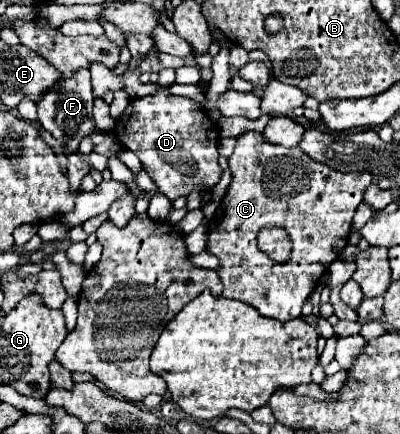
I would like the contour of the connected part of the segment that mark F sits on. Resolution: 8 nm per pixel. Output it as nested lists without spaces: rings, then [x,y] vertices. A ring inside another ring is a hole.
[[[77,70],[71,78],[61,78],[55,90],[47,90],[47,94],[43,94],[43,98],[39,98],[37,102],[37,120],[59,142],[69,142],[71,138],[81,140],[89,136],[95,130],[93,88],[91,88],[89,70]]]

